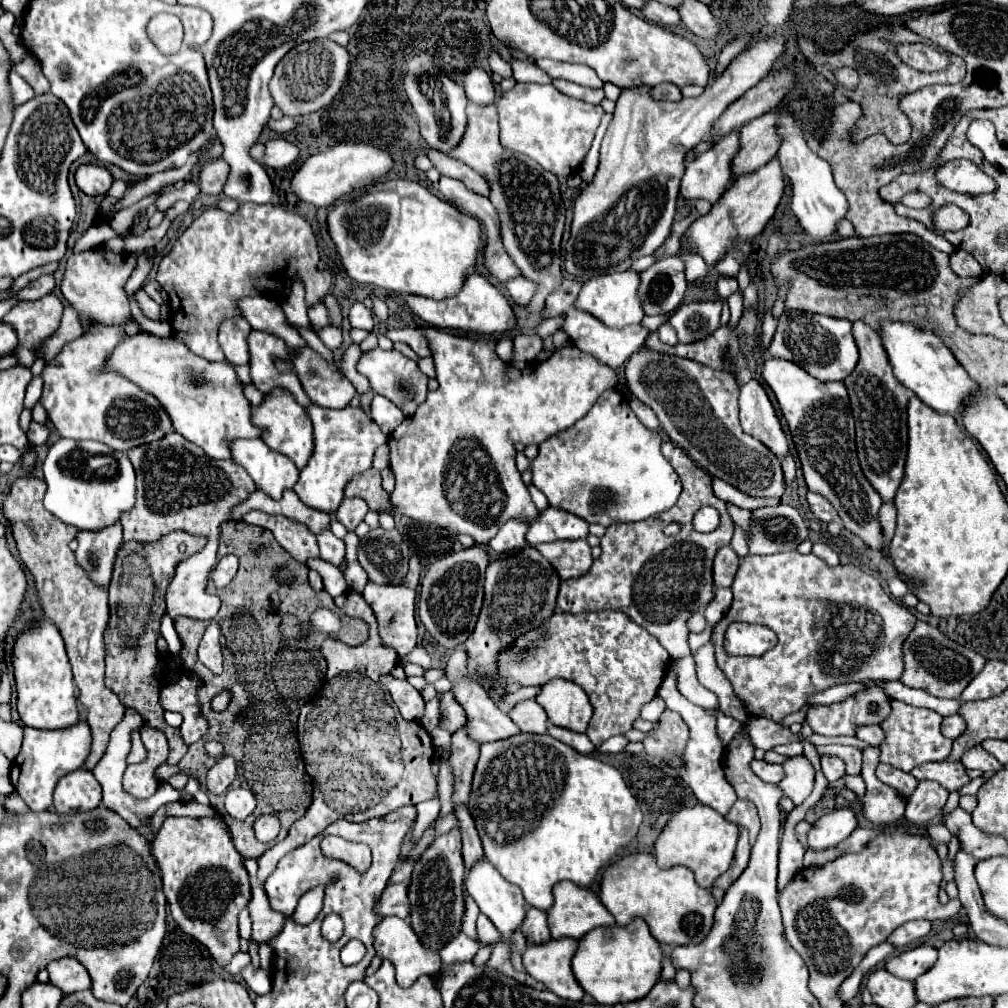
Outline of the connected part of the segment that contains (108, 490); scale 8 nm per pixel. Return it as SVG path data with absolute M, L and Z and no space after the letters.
M60 438L54 446L50 446L48 456L42 464L44 480L48 484L46 496L44 496L44 506L48 512L56 514L60 520L64 520L70 526L76 526L78 530L88 530L88 532L100 532L102 528L108 528L110 524L120 522L122 512L128 512L134 506L136 500L136 474L134 468L128 460L126 454L122 452L112 452L112 456L118 460L118 474L116 478L104 480L98 478L94 472L84 472L82 460L76 460L74 468L74 452L80 452L82 456L96 456L96 454L110 454L110 450L104 444L98 442L78 442L78 440L68 440Z

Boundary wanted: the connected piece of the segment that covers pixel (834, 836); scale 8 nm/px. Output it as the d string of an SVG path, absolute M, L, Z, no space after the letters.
M848 808L824 814L808 832L808 846L814 850L830 848L848 838L858 828L856 814Z

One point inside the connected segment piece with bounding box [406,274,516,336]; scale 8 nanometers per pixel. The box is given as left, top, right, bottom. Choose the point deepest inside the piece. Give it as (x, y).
(480, 307)

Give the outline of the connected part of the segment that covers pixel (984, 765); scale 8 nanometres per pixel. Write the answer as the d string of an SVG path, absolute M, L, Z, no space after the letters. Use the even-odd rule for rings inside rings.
M980 744L974 746L974 748L968 748L964 754L962 754L962 764L966 768L978 768L978 770L984 770L984 772L996 772L996 770L1002 770L1000 762L994 760L994 756L990 756L990 752L986 752Z

